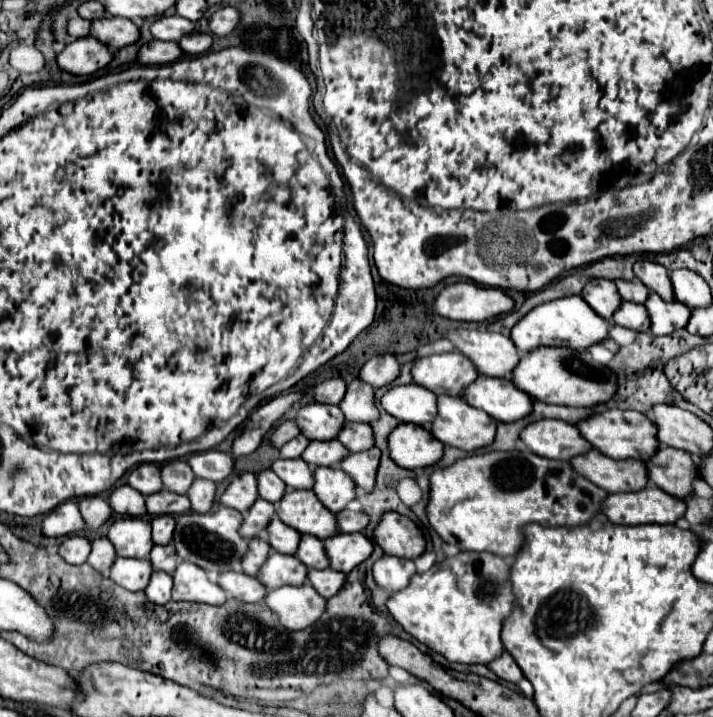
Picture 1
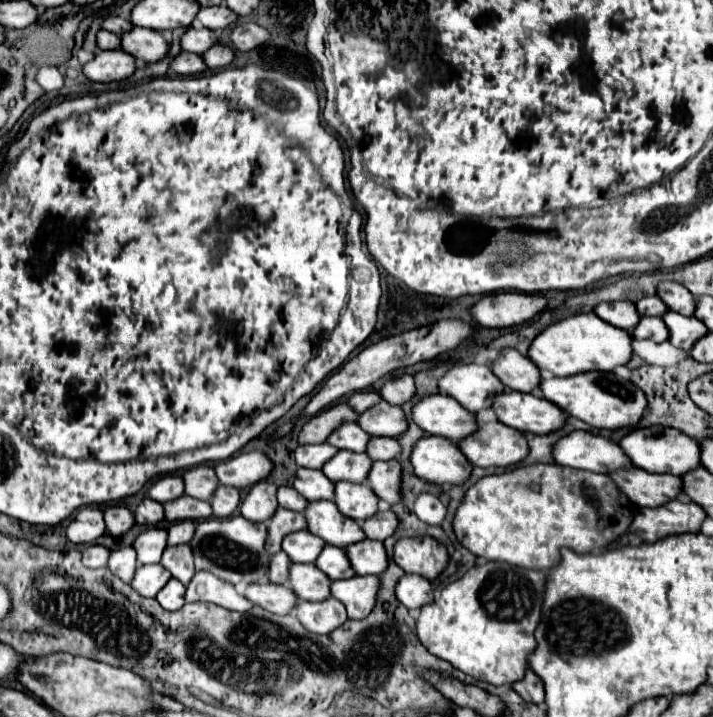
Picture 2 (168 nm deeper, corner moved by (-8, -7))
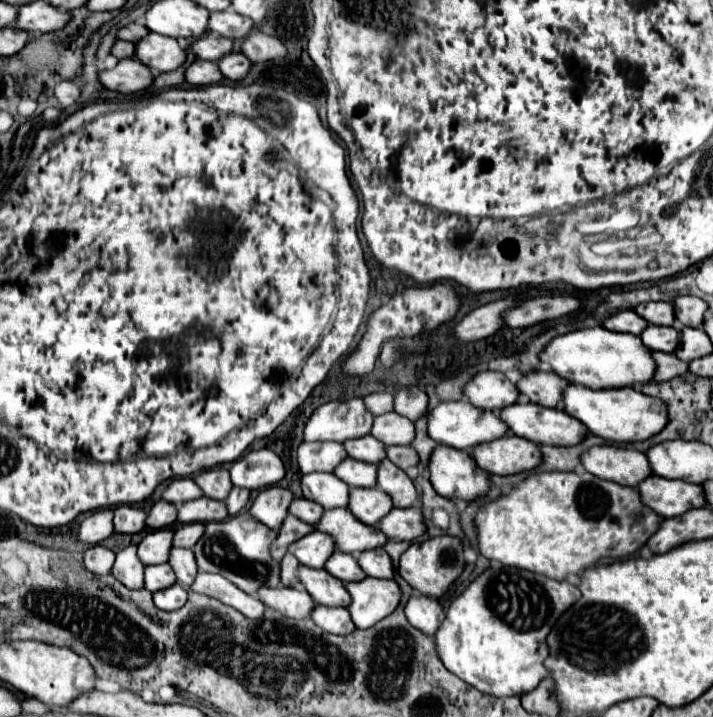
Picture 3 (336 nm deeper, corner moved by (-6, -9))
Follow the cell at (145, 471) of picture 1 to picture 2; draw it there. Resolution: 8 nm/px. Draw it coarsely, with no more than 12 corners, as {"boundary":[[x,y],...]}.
{"boundary":[[164,475],[148,495],[158,503],[184,495],[184,479]]}

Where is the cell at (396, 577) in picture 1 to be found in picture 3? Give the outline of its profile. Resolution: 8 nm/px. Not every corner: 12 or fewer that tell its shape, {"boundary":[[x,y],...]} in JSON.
{"boundary":[[414,593],[406,619],[428,637],[444,611],[438,599]]}

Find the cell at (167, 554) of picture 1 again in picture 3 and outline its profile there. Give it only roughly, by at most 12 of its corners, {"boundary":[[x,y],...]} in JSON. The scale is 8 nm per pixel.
{"boundary":[[170,549],[168,565],[190,587],[198,573],[192,549]]}

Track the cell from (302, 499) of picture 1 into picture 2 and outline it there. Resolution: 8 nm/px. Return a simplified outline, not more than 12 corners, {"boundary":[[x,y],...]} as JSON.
{"boundary":[[334,501],[308,503],[308,531],[328,545],[366,539]]}

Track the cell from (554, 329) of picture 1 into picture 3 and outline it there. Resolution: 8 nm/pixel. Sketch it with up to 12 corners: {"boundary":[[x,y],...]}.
{"boundary":[[600,325],[554,337],[540,361],[568,383],[626,387],[656,369],[640,337]]}

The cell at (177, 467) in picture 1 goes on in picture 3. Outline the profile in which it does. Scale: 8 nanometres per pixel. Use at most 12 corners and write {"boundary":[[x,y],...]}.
{"boundary":[[226,469],[200,471],[194,481],[206,497],[224,501],[232,489]]}

